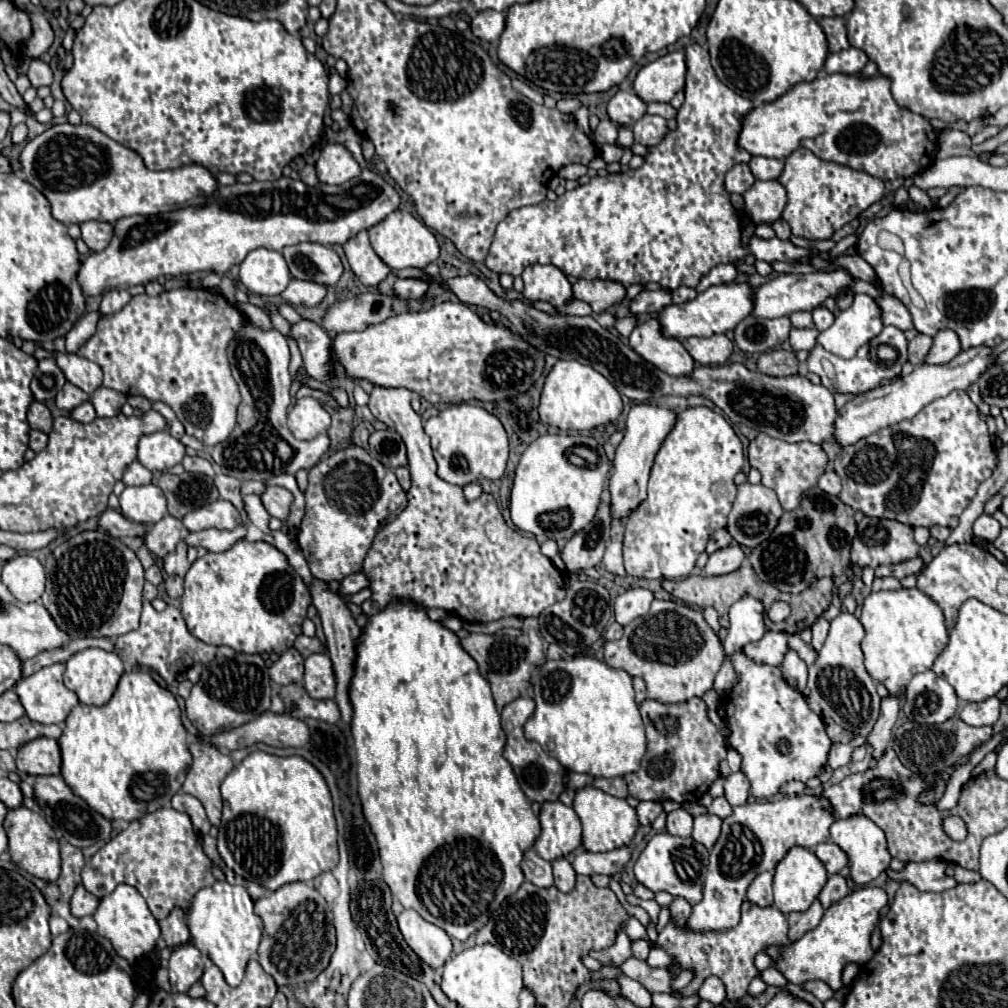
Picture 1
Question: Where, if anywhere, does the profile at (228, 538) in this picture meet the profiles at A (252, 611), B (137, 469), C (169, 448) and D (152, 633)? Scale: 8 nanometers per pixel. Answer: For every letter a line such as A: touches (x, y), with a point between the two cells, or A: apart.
A: touches (228, 549)
B: apart
C: apart
D: apart

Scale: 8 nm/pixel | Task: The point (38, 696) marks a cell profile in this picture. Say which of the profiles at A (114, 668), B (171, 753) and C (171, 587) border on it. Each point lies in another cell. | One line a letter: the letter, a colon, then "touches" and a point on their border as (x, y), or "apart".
A: touches (67, 686)
B: touches (70, 713)
C: apart

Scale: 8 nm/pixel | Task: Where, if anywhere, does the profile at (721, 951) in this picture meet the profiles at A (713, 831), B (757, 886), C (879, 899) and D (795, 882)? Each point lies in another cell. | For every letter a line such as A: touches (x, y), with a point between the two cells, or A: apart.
A: apart
B: touches (758, 904)
C: touches (775, 943)
D: touches (779, 910)

